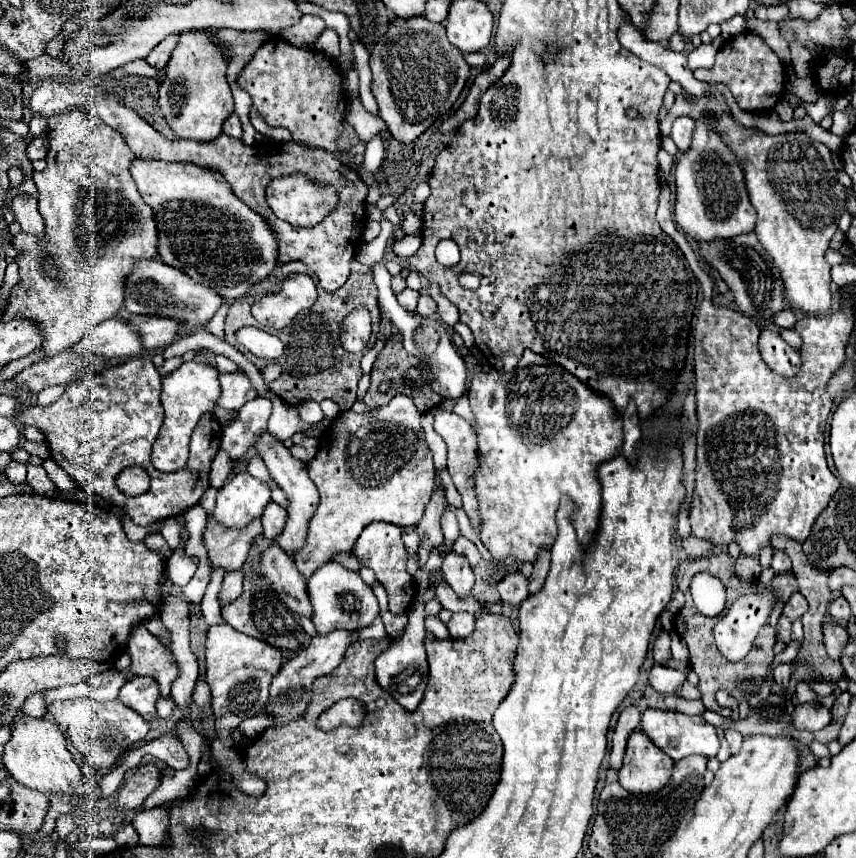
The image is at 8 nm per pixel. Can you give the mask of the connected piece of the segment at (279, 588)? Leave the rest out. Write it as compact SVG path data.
M276 542L264 548L260 558L262 576L272 584L278 598L294 612L310 616L310 600L306 594L306 580L298 574L292 556L288 556Z

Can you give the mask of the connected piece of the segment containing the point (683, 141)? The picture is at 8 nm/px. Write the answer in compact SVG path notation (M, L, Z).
M676 118L672 124L672 140L676 142L678 150L686 150L692 140L692 130L694 130L694 120L692 118Z

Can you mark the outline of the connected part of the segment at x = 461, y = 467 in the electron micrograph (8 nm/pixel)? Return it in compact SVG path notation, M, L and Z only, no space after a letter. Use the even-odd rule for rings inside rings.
M436 410L434 430L444 438L446 446L448 446L448 472L454 480L456 490L462 496L462 508L470 518L474 518L476 510L478 510L478 500L476 500L476 490L474 490L474 474L478 472L478 466L480 466L480 456L478 456L478 448L476 448L476 434L474 434L472 426L462 416L458 416L454 412L442 412L442 410Z

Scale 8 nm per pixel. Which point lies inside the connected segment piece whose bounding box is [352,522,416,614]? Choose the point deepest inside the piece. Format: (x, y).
(380, 548)

